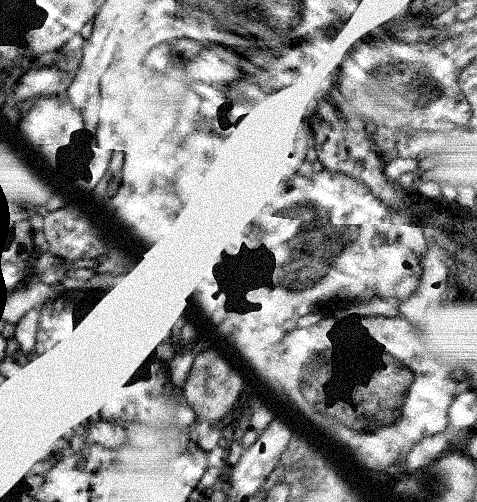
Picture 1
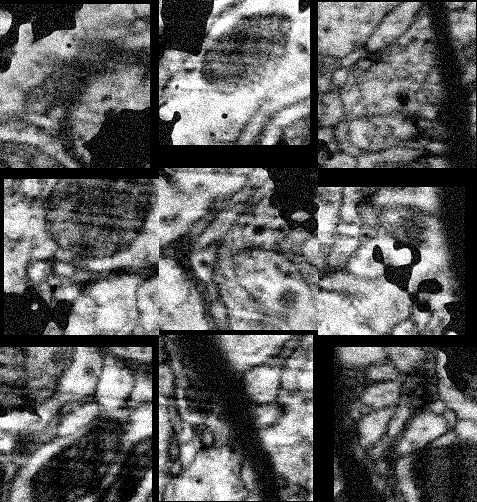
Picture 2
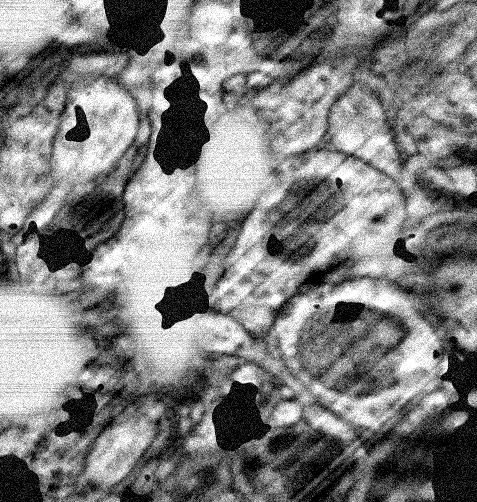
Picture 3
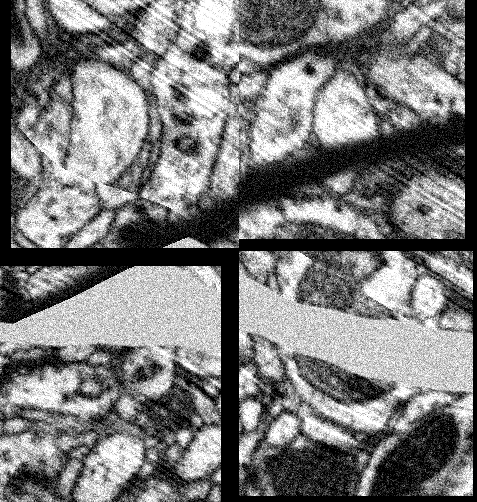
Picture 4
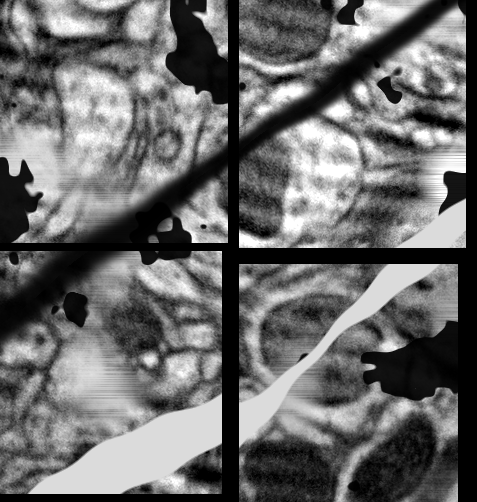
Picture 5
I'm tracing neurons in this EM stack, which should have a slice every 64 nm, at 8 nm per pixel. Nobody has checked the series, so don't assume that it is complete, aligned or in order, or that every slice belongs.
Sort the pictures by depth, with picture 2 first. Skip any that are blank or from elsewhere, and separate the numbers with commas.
2, 5, 4, 3, 1

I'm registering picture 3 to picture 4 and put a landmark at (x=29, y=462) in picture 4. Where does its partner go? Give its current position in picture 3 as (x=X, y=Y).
(x=47, y=433)

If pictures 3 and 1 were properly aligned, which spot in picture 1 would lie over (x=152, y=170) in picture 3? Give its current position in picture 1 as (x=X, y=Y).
(x=126, y=195)

